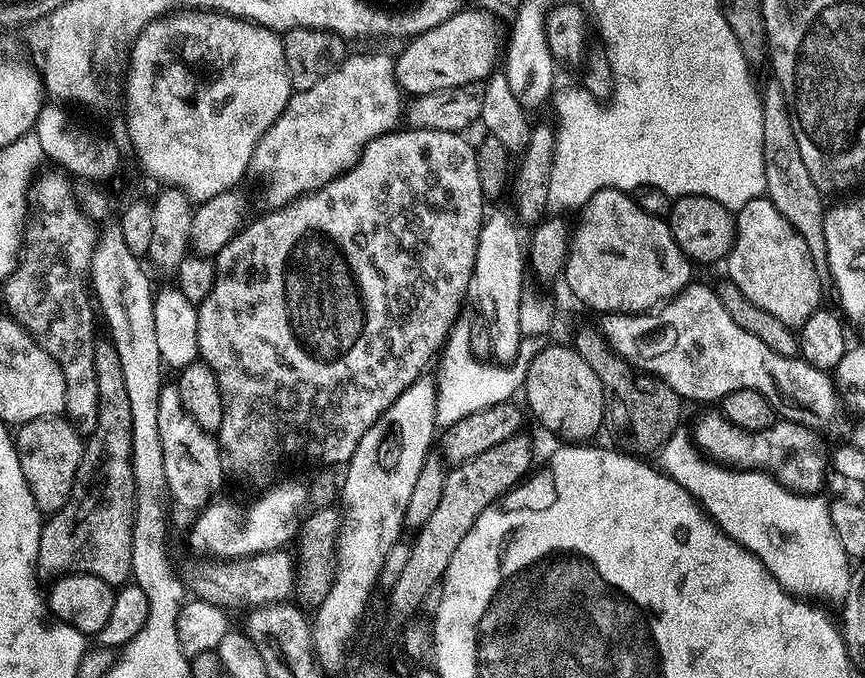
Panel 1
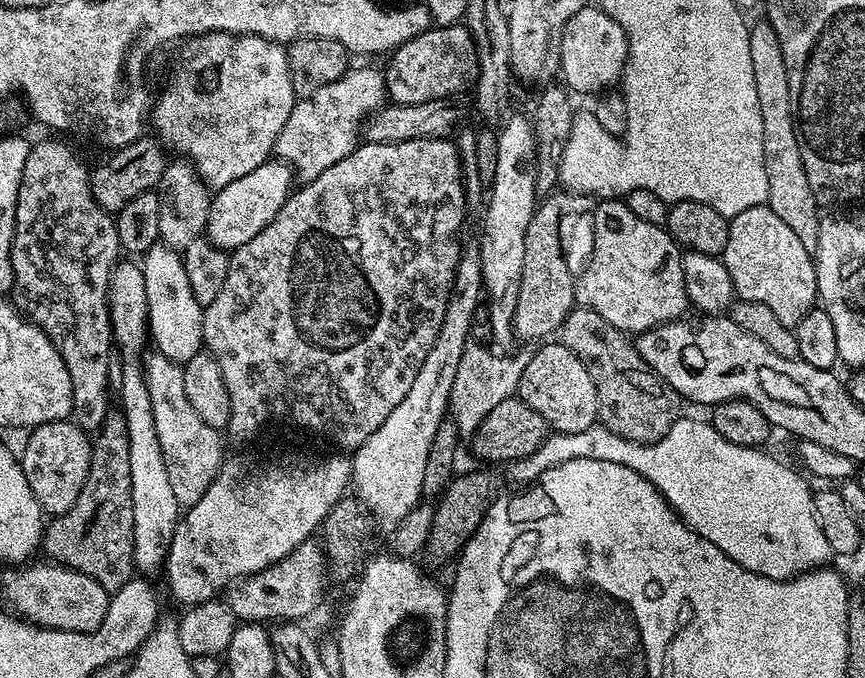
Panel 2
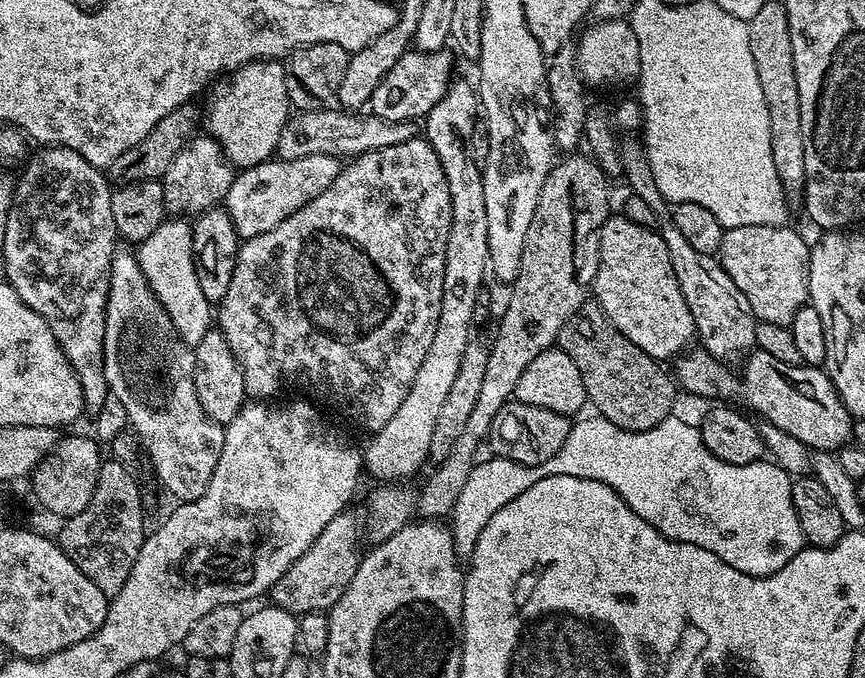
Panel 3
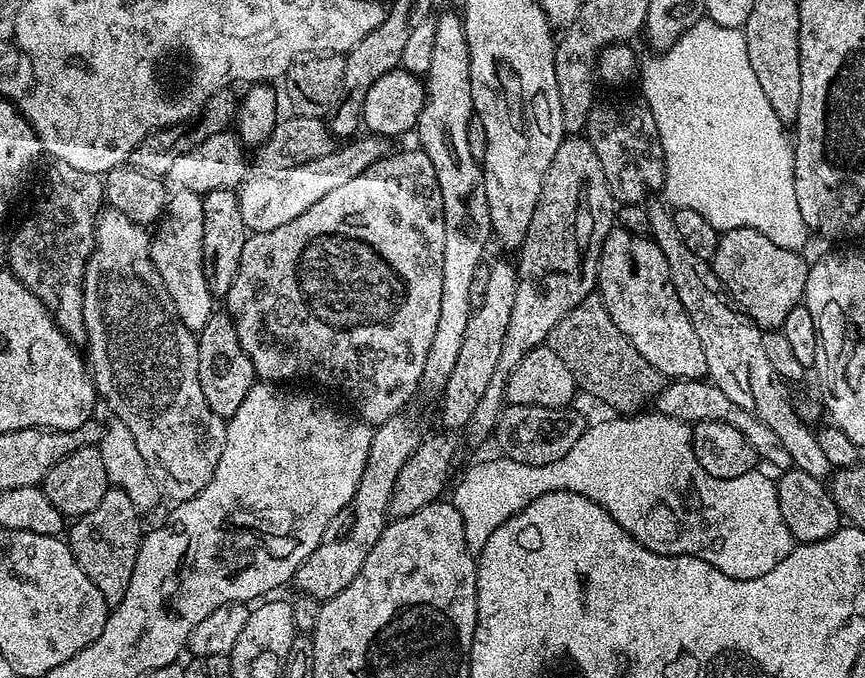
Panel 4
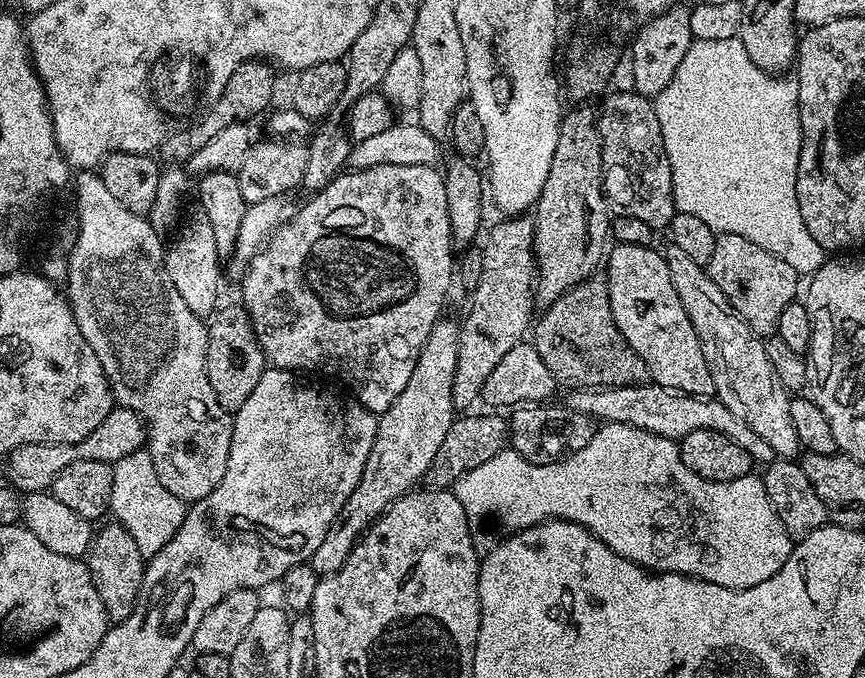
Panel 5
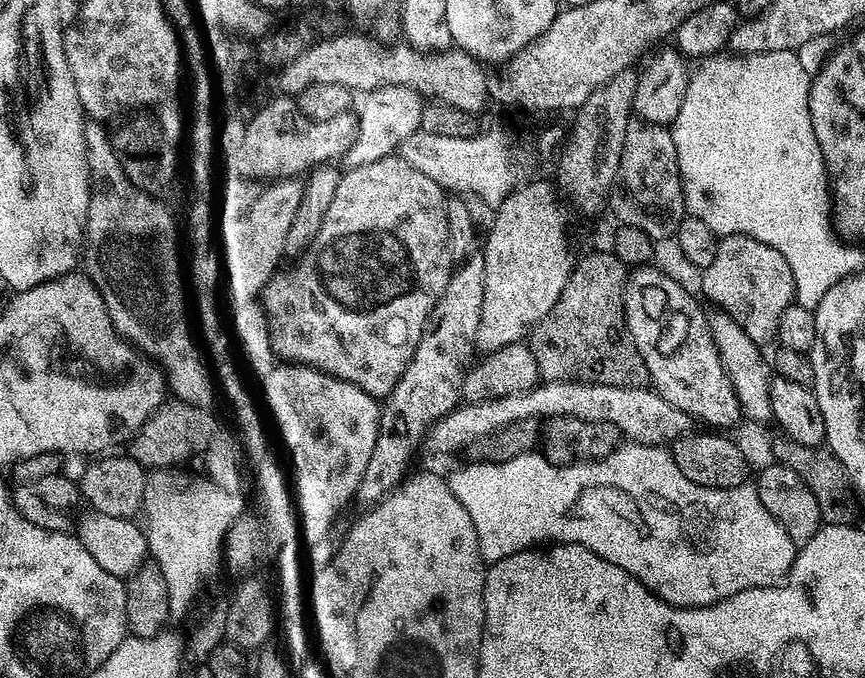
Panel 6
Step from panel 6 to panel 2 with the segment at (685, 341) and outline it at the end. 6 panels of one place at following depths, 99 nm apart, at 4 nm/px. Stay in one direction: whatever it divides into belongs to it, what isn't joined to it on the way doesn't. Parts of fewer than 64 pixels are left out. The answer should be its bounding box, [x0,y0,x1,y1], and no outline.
[574,198,690,334]

